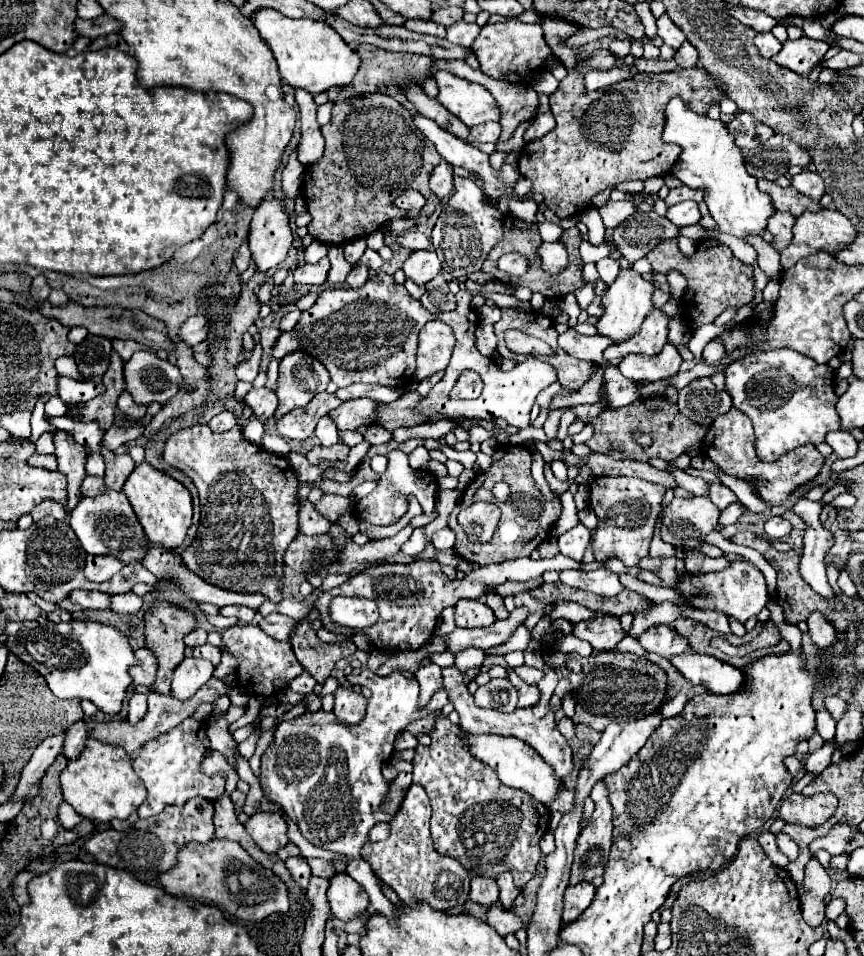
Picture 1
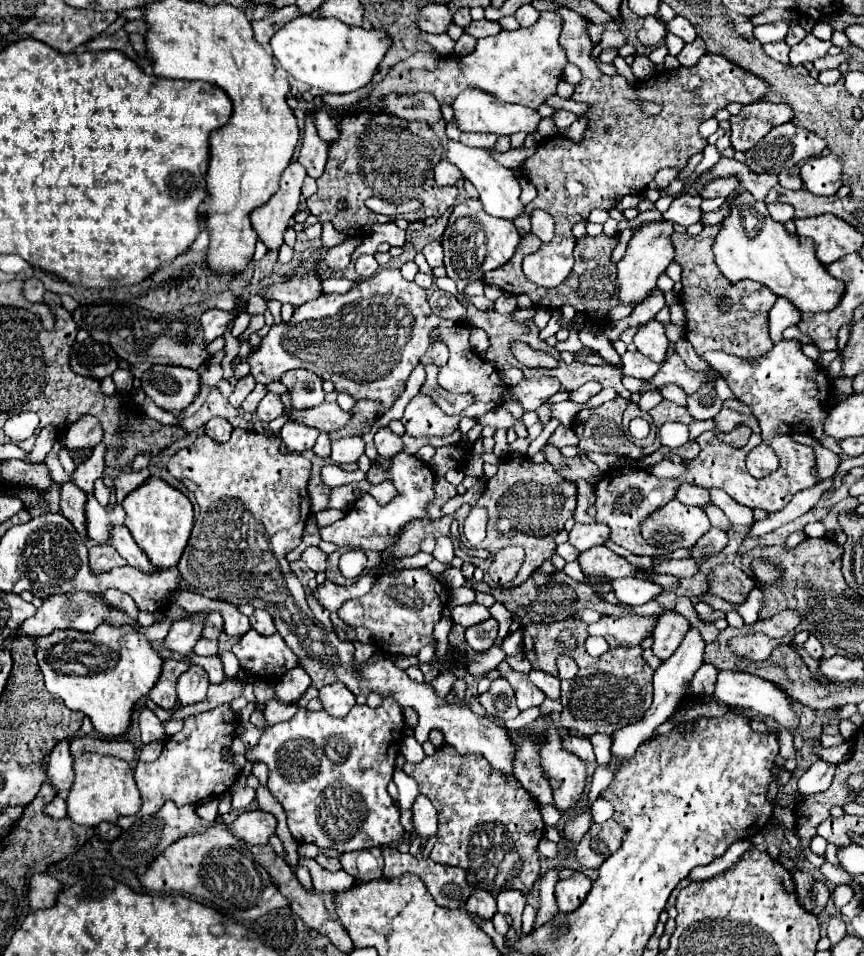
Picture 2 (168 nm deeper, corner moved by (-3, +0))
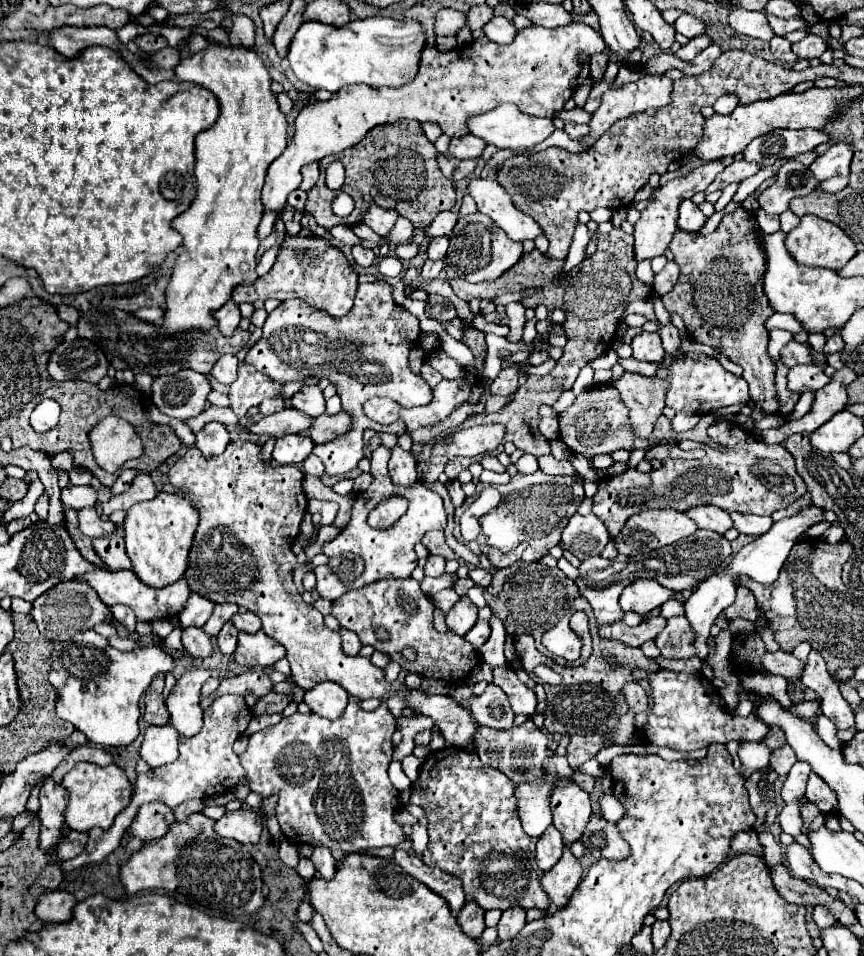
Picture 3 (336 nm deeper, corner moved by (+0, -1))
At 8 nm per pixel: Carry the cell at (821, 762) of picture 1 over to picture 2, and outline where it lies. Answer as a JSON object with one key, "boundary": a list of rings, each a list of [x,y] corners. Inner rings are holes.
{"boundary":[[[817,760],[801,778],[799,778],[799,792],[805,796],[825,792],[831,786],[835,768],[823,760]]]}

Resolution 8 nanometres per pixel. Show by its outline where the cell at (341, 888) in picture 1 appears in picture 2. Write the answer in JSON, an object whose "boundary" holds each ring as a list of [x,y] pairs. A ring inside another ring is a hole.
{"boundary":[[[299,858],[299,864],[309,868],[315,892],[345,892],[355,884],[355,878],[349,876],[345,870],[327,872],[325,868],[319,868],[319,864],[313,858]]]}

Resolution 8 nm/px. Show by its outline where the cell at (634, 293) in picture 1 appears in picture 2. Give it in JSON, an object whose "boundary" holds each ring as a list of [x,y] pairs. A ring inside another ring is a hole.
{"boundary":[[[651,222],[651,224],[643,224],[633,232],[633,238],[627,246],[625,256],[617,262],[617,272],[619,272],[619,300],[621,304],[627,306],[635,306],[641,304],[651,290],[657,284],[657,278],[661,272],[665,272],[665,268],[669,266],[669,262],[673,260],[673,244],[671,244],[671,234],[673,234],[673,224],[671,222]]]}

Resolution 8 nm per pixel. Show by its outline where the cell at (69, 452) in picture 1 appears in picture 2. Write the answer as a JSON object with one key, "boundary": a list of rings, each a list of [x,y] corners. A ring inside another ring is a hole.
{"boundary":[[[65,482],[61,488],[61,514],[75,526],[79,536],[87,538],[87,526],[85,526],[85,502],[87,496],[81,488],[77,488],[73,482]]]}

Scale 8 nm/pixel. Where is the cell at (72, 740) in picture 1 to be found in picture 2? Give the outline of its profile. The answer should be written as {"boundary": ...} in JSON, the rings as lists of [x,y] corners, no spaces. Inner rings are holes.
{"boundary":[[[63,740],[49,754],[47,780],[49,780],[49,784],[53,784],[57,796],[67,800],[67,794],[69,794],[71,784],[73,784],[73,776],[75,776],[75,772],[73,772],[73,756],[69,752],[69,742]]]}

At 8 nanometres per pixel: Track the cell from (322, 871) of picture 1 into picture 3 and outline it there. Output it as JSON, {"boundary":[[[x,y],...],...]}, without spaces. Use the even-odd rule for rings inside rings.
{"boundary":[[[316,847],[316,849],[314,849],[314,855],[312,855],[310,859],[312,859],[314,867],[318,869],[320,877],[324,877],[324,879],[332,879],[332,875],[336,873],[336,859],[332,857],[332,853],[330,853],[328,849],[324,849],[324,847]]]}

